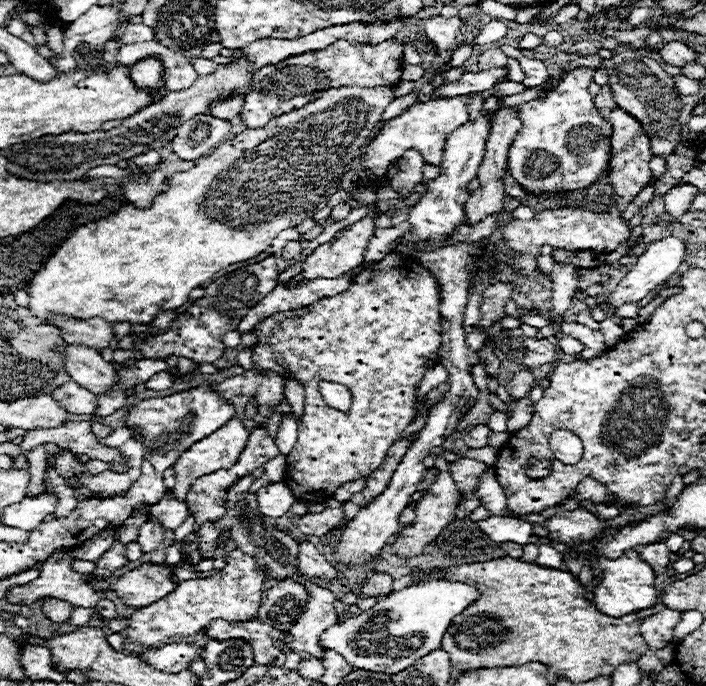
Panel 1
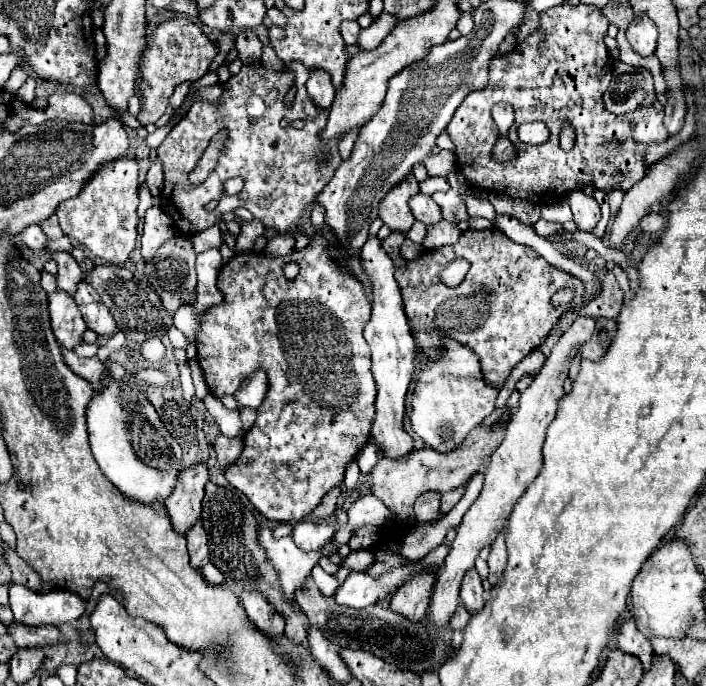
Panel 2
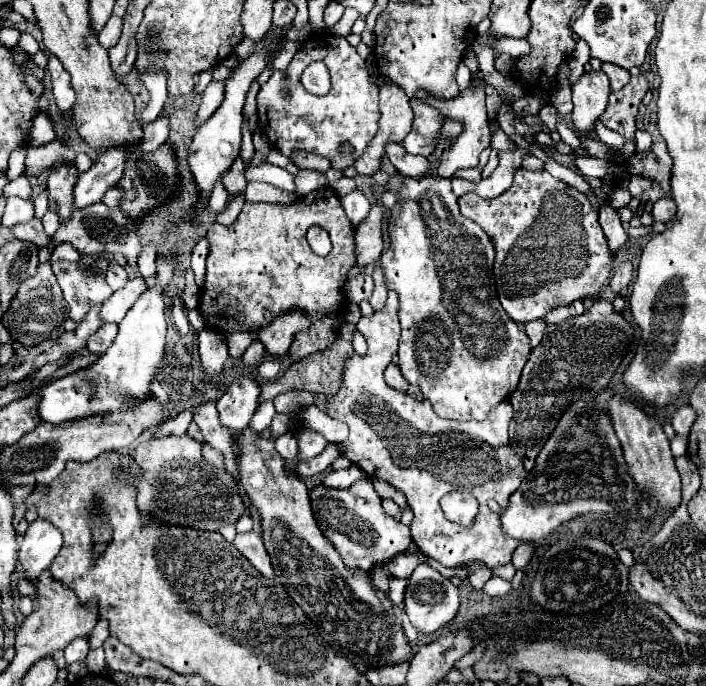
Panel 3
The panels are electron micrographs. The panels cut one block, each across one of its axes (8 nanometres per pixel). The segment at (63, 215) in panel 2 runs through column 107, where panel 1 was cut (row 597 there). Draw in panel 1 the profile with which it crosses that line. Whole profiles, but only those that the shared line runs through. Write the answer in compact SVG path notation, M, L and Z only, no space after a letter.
M236 548L228 554L226 566L214 576L202 580L178 582L178 588L170 592L170 596L164 596L162 600L146 608L134 610L126 620L128 626L124 630L124 636L132 644L154 648L172 636L182 638L182 636L200 634L216 618L222 618L226 622L256 620L258 608L262 604L262 588L264 588L264 576L262 572L258 572L258 564L254 562L254 558L246 556L242 550Z

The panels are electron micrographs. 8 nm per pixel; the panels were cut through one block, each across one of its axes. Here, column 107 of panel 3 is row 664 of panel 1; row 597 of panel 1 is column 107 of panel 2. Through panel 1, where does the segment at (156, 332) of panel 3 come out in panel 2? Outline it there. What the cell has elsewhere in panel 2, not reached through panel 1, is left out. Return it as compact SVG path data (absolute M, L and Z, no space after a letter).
M110 380L100 394L90 402L88 406L88 434L90 434L90 448L96 456L100 470L108 480L128 498L140 502L140 504L152 504L152 502L166 502L166 498L172 494L176 486L176 478L180 470L186 468L184 460L184 440L174 438L164 424L160 422L160 416L152 408L152 404L144 396L144 386L134 380Z

